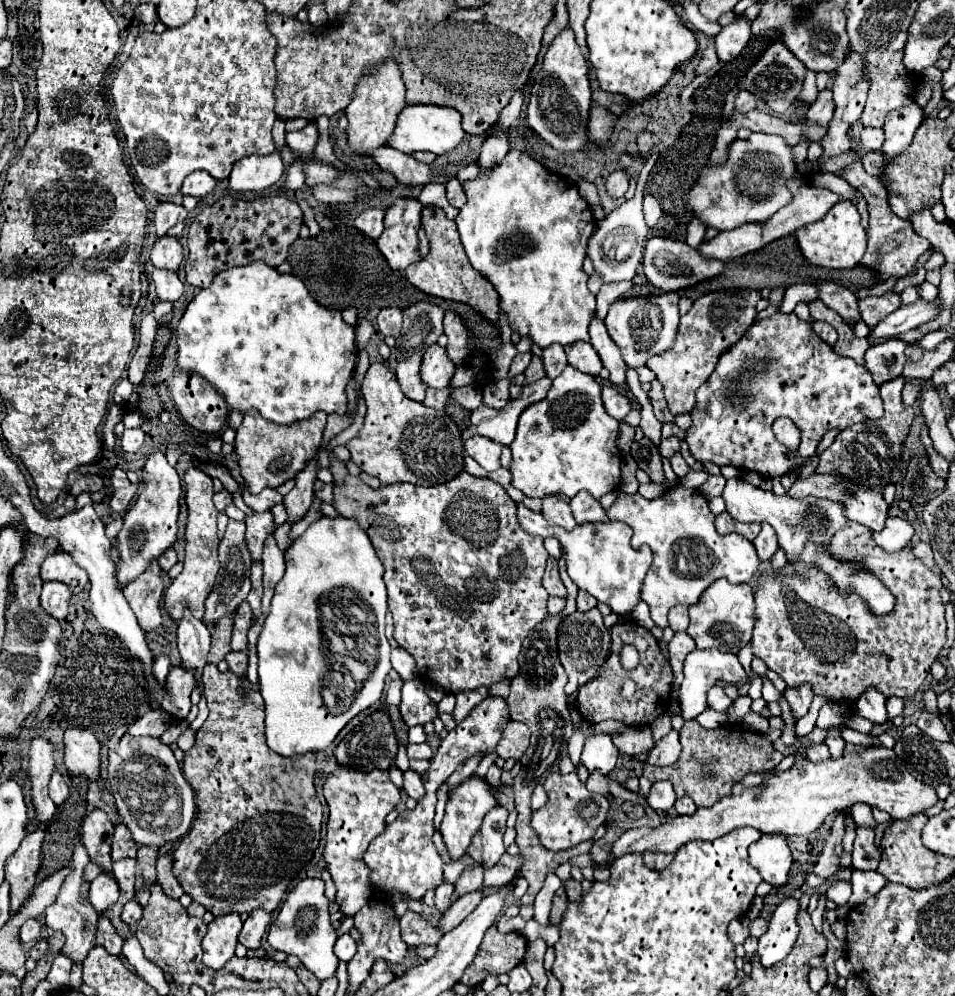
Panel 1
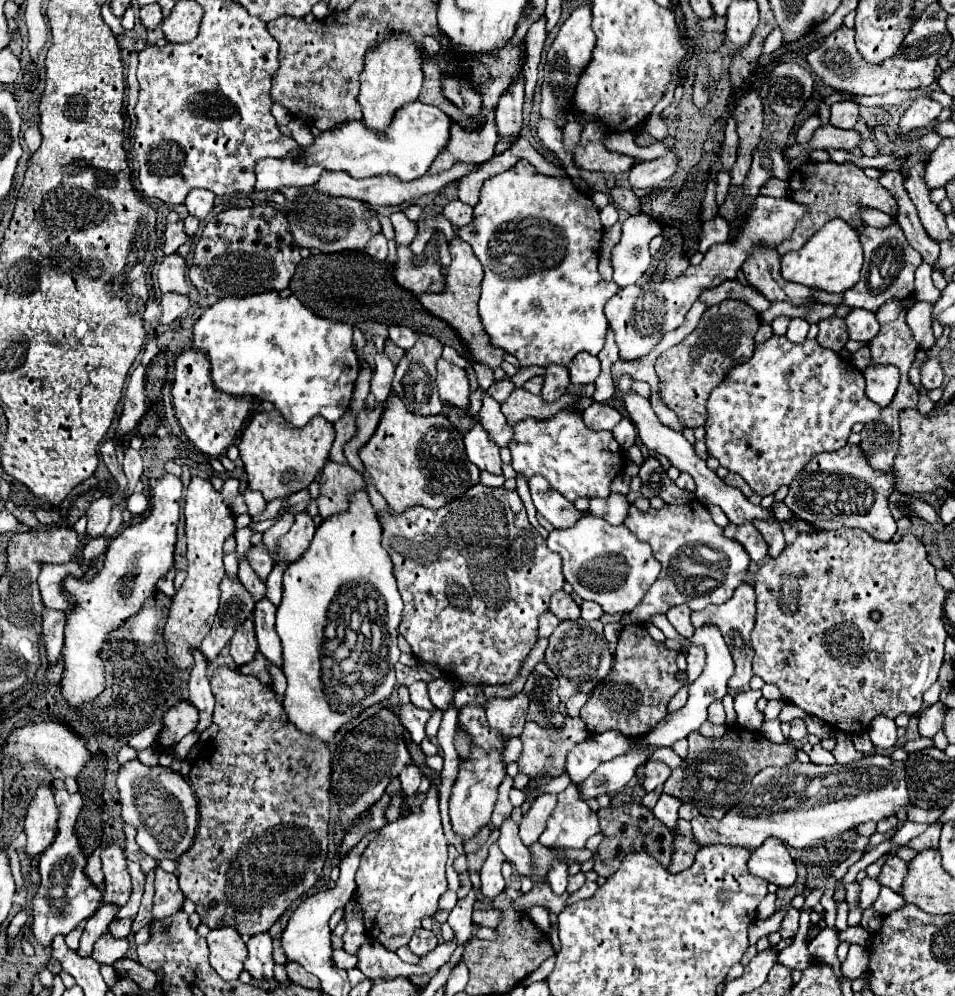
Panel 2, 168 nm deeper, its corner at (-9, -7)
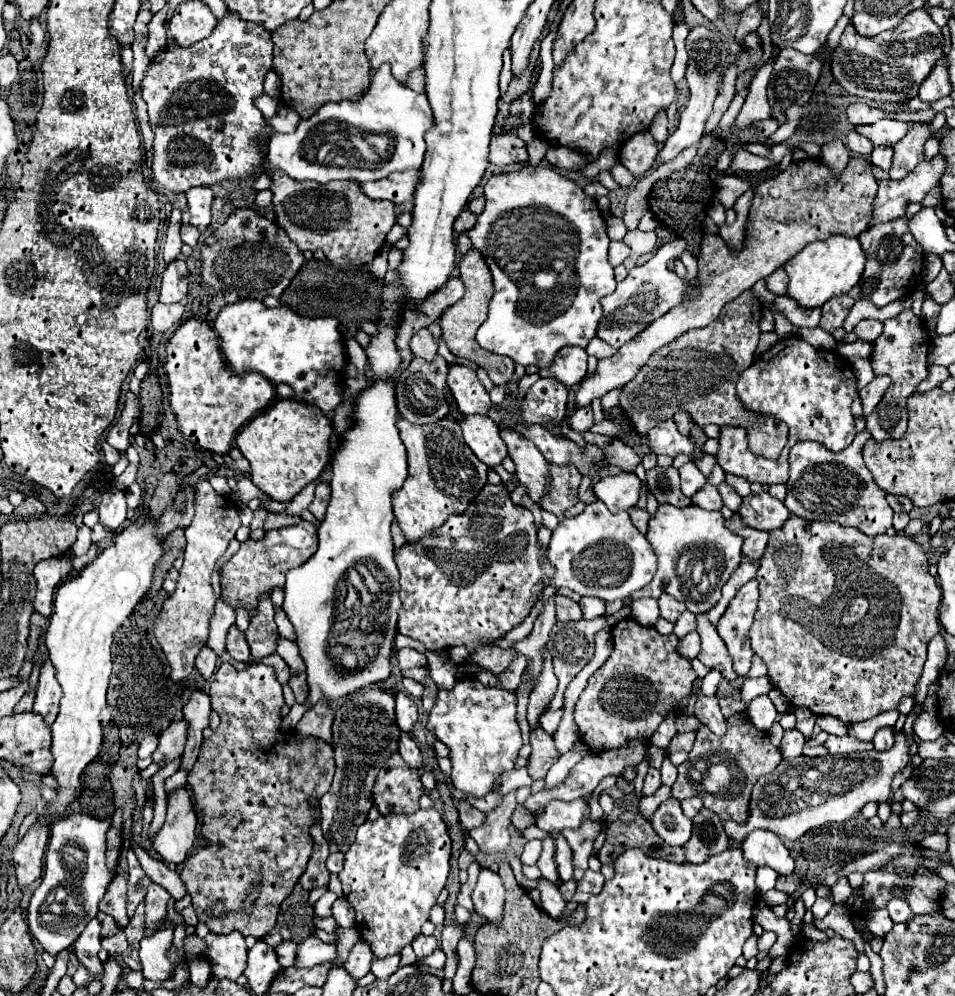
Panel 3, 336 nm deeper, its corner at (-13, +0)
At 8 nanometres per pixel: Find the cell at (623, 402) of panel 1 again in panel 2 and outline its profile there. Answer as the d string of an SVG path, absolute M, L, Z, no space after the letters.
M594 402L592 406L588 406L584 410L582 420L584 420L586 428L590 428L590 430L612 430L622 420L622 414L608 404Z

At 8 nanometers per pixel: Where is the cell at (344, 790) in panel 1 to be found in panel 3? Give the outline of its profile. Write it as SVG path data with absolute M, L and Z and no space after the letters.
M360 937L360 941L356 941L356 945L350 949L350 955L348 955L348 961L344 963L344 967L354 979L360 979L370 971L372 957L374 957L372 949L368 949L368 943L362 941L362 937Z

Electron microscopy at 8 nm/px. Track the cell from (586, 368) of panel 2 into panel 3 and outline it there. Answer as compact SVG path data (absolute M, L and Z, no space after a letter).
M580 347L562 349L548 369L540 369L540 377L554 377L566 387L578 383L586 375L586 351Z

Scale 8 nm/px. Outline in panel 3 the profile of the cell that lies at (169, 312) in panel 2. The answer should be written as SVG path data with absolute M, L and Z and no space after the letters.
M156 303L152 307L152 327L156 331L168 331L174 325L178 325L182 321L184 315L184 305L176 303L176 305L164 305L164 303Z

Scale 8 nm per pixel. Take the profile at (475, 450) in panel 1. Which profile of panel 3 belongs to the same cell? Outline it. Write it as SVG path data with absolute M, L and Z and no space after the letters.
M466 415L462 421L460 421L460 427L462 427L462 433L464 433L464 441L466 445L474 451L474 455L486 463L488 467L496 467L496 465L502 465L502 459L508 455L508 447L504 445L502 437L500 437L500 427L496 425L494 419L490 419L488 415Z

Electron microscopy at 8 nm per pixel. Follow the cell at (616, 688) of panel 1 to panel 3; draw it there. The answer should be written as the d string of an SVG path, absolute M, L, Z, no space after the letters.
M622 619L614 625L612 639L612 655L588 679L574 711L580 737L594 753L624 747L630 739L650 739L664 713L688 697L696 681L690 661L676 651L676 635L660 635L654 627L644 627L634 619Z

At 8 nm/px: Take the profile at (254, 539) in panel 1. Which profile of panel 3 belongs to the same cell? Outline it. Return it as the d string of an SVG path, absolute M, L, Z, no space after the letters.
M264 593L264 597L260 597L260 603L254 609L250 627L246 629L246 639L248 639L254 661L276 651L278 629L274 623L274 605L272 605L272 599L268 593Z

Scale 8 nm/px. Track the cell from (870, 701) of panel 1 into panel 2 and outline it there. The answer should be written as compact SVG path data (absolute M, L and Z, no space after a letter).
M880 716L880 718L872 720L868 732L870 732L870 740L876 748L880 748L880 750L894 748L894 744L896 744L896 724L894 724L894 720Z

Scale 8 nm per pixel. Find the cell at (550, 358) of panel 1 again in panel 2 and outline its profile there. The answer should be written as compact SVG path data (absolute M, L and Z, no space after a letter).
M552 366L546 368L544 374L544 388L542 388L542 400L544 402L556 402L568 388L570 380L568 380L568 370L560 368L560 366Z

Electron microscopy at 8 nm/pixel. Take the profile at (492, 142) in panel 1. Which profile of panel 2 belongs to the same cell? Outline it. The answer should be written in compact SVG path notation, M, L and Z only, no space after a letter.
M518 72L498 102L496 110L498 136L516 136L522 130L522 104L524 104L524 74Z

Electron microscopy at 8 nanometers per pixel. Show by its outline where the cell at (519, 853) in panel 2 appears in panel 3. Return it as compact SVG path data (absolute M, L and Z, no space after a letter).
M540 877L536 879L538 883L538 891L540 891L540 907L550 915L550 917L560 917L560 913L564 911L566 907L566 901L562 899L560 891L558 891L558 885L550 883L548 879Z

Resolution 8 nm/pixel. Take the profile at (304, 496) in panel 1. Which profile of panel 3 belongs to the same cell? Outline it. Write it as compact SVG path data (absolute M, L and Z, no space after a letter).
M308 521L276 531L266 531L264 539L260 541L244 541L240 551L226 565L222 565L222 595L232 607L244 603L252 611L258 603L258 595L272 591L272 587L284 587L286 571L306 563L316 553L316 547L316 527Z

